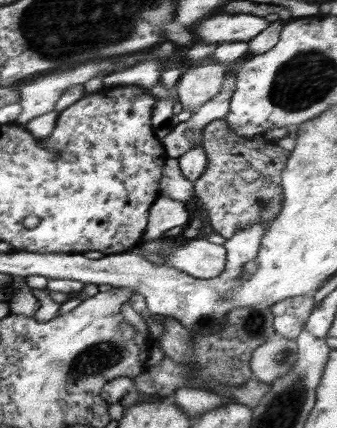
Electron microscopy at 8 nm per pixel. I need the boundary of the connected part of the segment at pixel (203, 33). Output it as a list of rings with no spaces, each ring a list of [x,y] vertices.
[[[218,14],[202,19],[191,28],[198,42],[250,41],[270,24],[254,14]]]

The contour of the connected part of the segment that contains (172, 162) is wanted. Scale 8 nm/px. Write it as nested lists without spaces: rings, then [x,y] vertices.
[[[167,157],[159,183],[160,196],[183,202],[191,209],[195,207],[195,184],[184,178],[178,159]]]

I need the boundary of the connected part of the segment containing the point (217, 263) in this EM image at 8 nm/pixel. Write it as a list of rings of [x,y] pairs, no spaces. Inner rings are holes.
[[[194,238],[174,250],[163,250],[163,265],[185,272],[197,280],[214,279],[225,269],[226,255],[223,245]]]

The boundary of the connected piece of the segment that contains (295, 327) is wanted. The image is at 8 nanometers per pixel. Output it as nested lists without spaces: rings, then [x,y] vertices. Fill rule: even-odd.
[[[300,295],[272,304],[272,324],[276,334],[295,339],[305,328],[315,303],[314,296]]]

